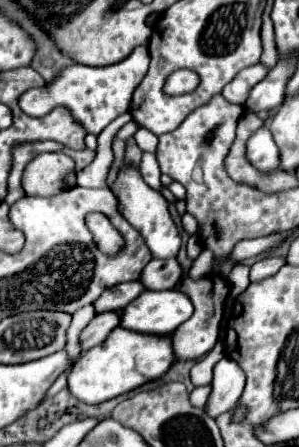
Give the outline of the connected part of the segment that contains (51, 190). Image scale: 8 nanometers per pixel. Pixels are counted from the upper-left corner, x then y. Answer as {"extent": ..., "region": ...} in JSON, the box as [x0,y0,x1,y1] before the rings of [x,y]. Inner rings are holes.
{"extent":[24,152,76,197],"region":[[[61,152],[43,153],[36,156],[24,171],[24,191],[26,195],[50,197],[66,191],[66,177],[76,173],[72,158]]]}

